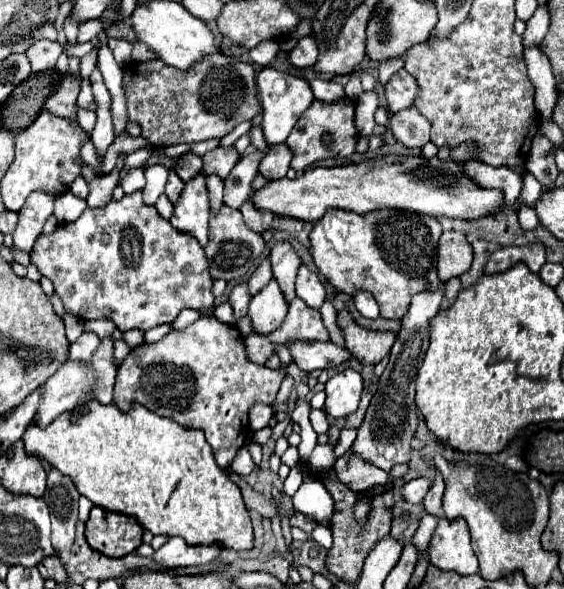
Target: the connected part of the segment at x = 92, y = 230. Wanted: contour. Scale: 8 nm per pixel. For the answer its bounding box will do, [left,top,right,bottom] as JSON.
[31,192,215,332]

